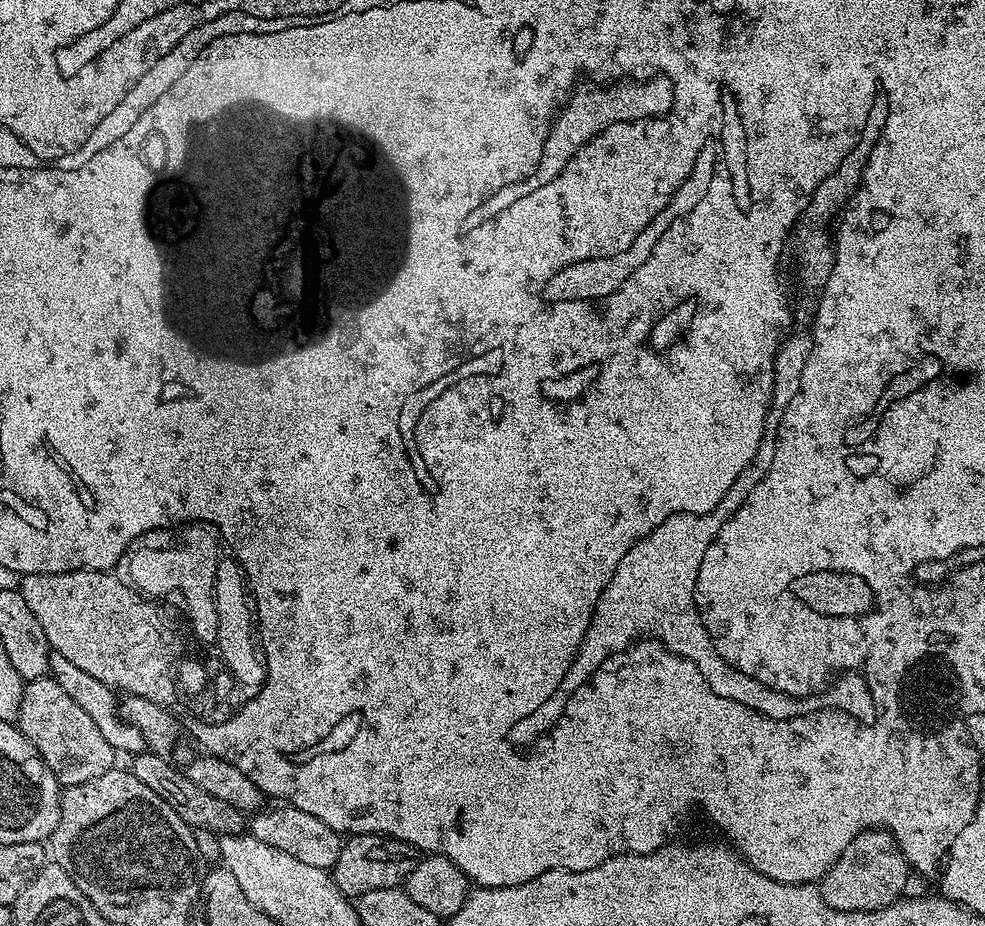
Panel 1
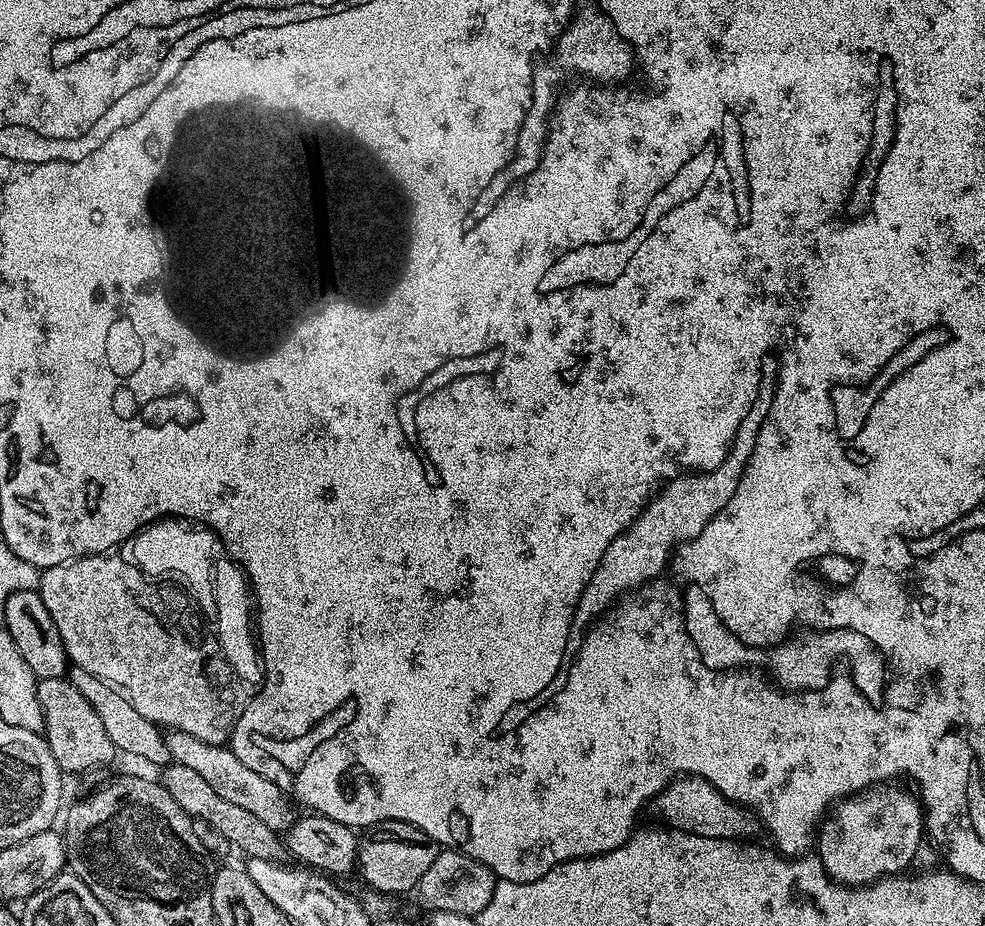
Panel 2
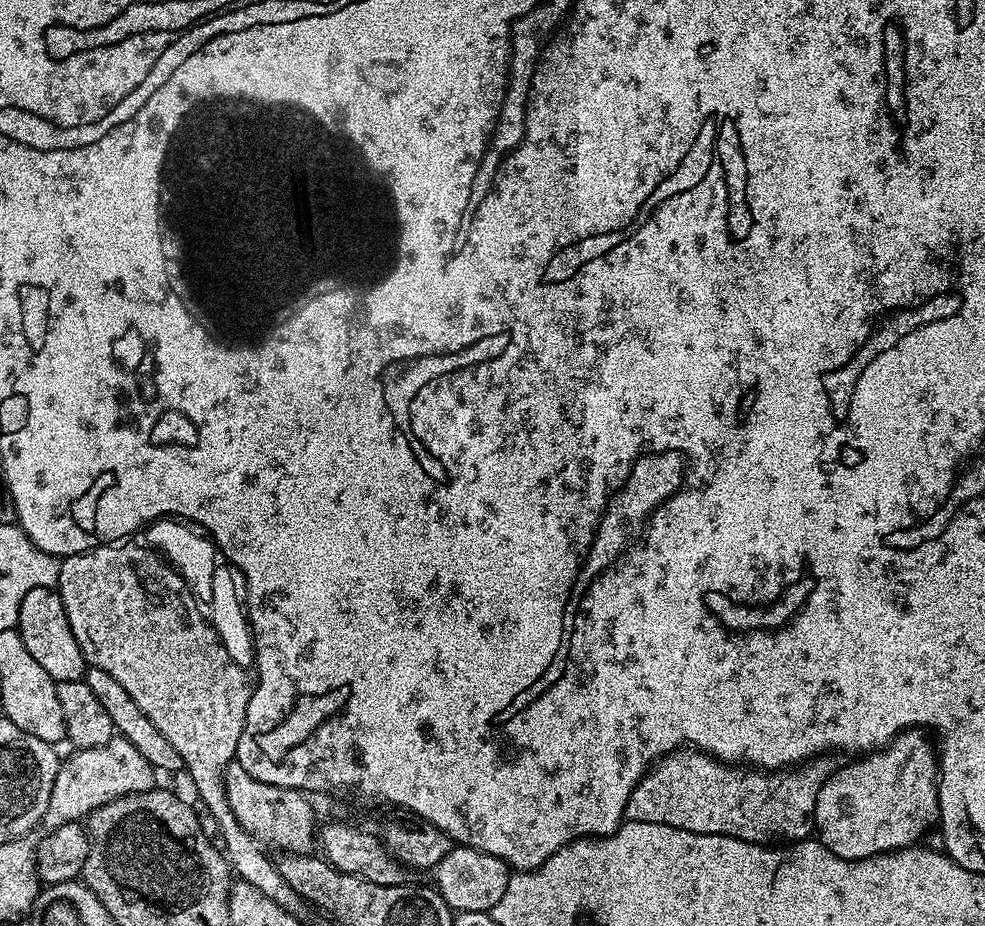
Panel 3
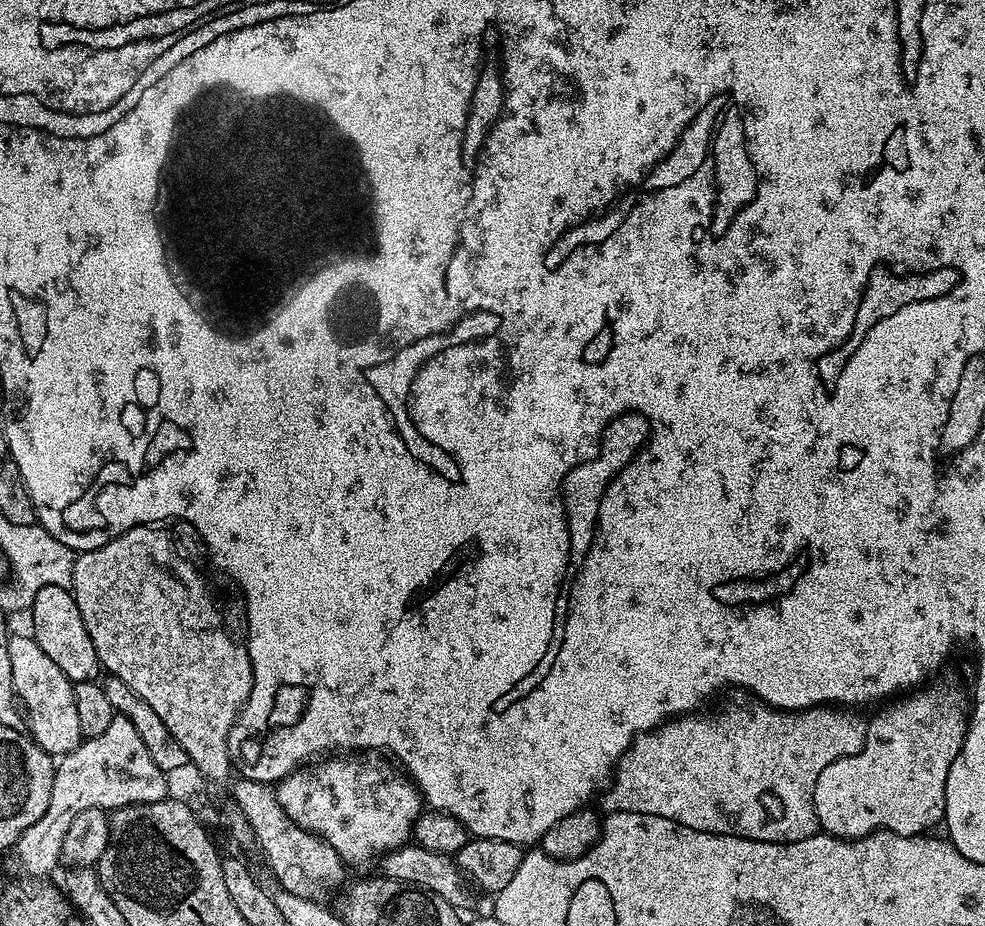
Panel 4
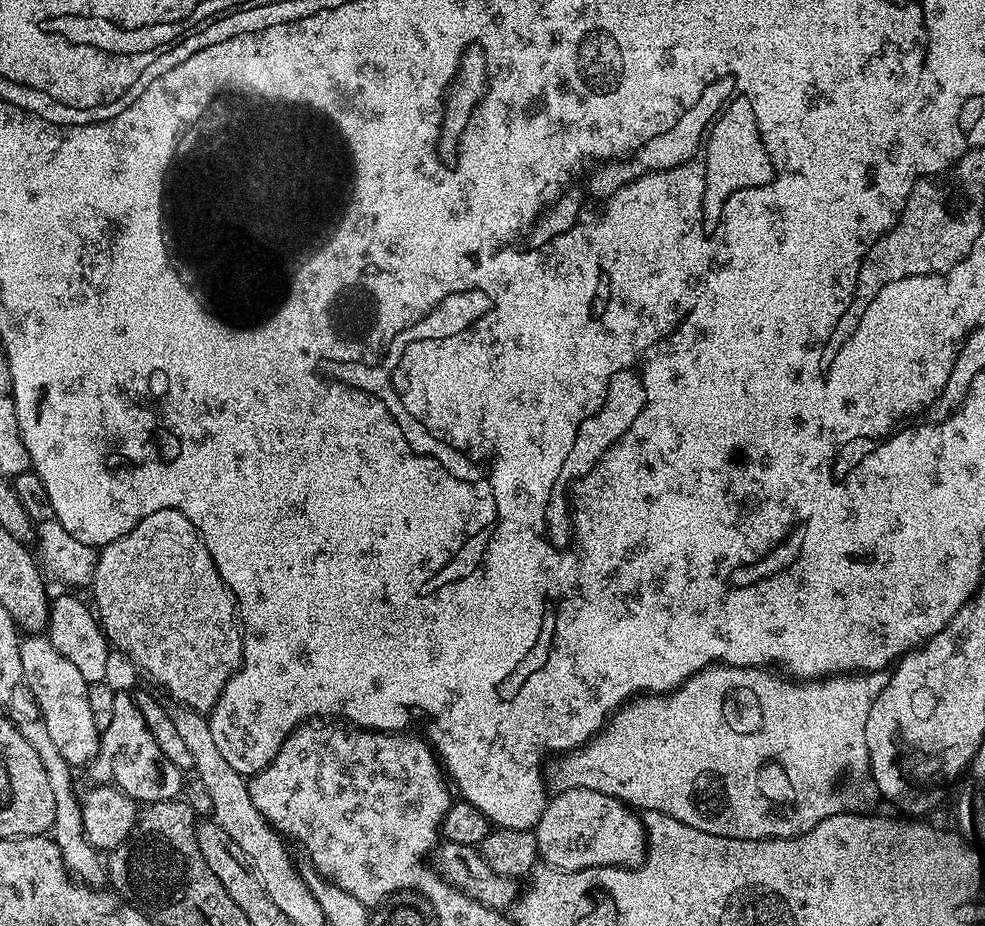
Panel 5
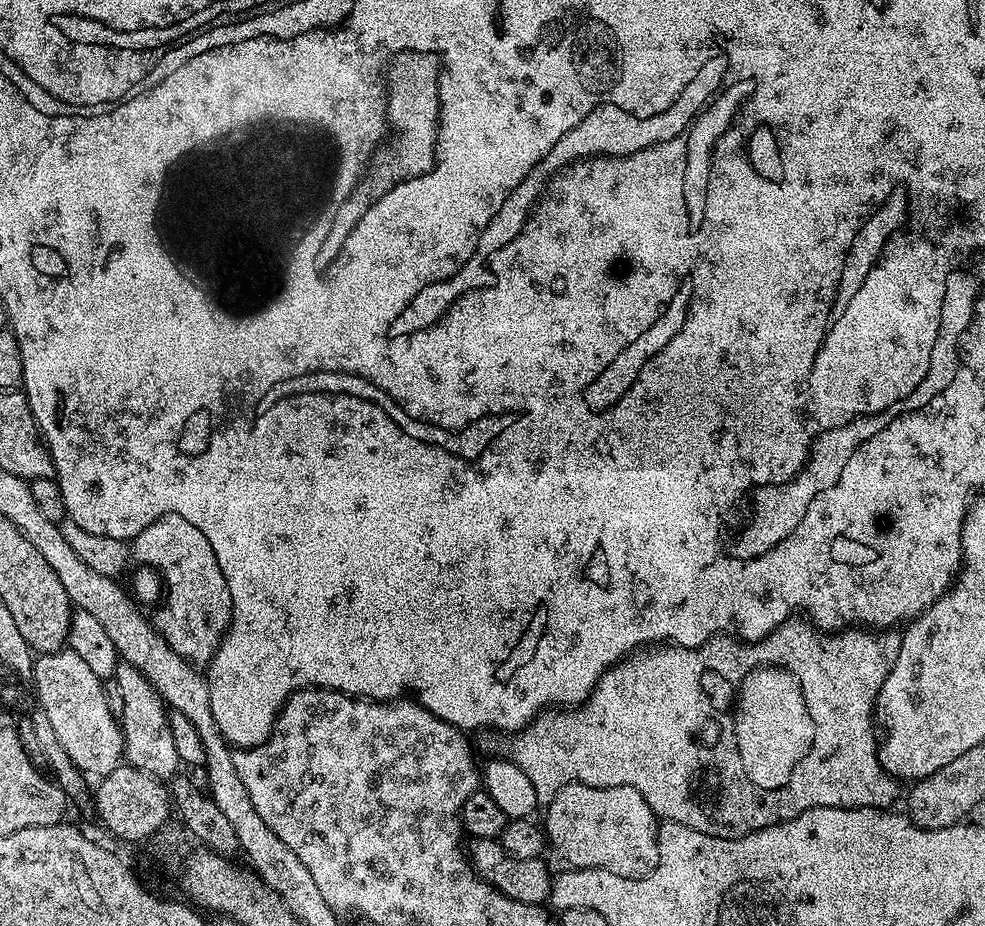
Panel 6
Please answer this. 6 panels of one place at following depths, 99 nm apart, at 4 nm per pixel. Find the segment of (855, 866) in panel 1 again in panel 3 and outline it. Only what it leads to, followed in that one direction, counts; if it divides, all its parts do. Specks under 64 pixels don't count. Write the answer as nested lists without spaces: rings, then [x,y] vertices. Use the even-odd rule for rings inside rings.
[[[907,728],[884,748],[853,760],[856,761],[845,768],[837,767],[816,795],[816,805],[812,811],[814,832],[820,843],[826,846],[826,850],[843,860],[865,860],[883,852],[911,848],[923,841],[920,839],[927,828],[937,827],[940,818],[938,748],[925,729]]]

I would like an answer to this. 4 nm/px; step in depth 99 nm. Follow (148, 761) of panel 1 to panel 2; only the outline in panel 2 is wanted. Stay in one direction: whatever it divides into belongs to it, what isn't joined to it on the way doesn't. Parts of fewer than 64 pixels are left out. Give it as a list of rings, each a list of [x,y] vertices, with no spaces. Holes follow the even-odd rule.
[[[173,762],[167,765],[163,772],[164,788],[170,794],[170,798],[178,802],[180,809],[187,816],[202,820],[208,826],[214,826],[214,830],[218,830],[218,834],[222,834],[222,838],[226,838],[226,842],[230,842],[237,853],[245,852],[245,857],[262,858],[275,864],[283,864],[289,859],[288,846],[282,839],[281,833],[270,830],[270,826],[266,826],[266,822],[261,822],[259,818],[254,818],[250,810],[238,806],[235,802],[229,802],[227,798],[220,797],[207,784],[206,778],[201,778],[195,770],[190,770],[190,766]]]

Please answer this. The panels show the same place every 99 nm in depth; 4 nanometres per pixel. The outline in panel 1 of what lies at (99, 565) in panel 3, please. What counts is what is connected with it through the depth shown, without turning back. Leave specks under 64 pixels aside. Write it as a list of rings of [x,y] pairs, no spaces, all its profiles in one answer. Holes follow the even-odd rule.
[[[83,568],[77,572],[47,572],[46,574],[34,574],[33,576],[20,576],[18,587],[22,598],[26,598],[26,606],[34,610],[34,618],[46,633],[48,647],[52,652],[62,654],[62,658],[70,658],[74,666],[86,670],[86,674],[98,678],[98,682],[106,682],[106,686],[121,693],[136,696],[136,690],[129,690],[128,684],[134,684],[136,678],[132,678],[130,670],[124,668],[124,660],[130,660],[130,652],[126,654],[126,648],[130,646],[130,636],[136,636],[136,597],[114,578],[111,571],[95,572],[89,568]]]

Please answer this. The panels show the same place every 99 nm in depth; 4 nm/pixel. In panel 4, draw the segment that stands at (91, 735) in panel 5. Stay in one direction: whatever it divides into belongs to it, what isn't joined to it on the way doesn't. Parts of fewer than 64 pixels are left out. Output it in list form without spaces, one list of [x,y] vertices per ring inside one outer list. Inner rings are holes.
[[[9,635],[9,654],[13,690],[26,717],[26,728],[43,752],[53,758],[66,755],[80,745],[82,726],[78,726],[78,709],[74,703],[74,682],[58,670],[31,635]]]

